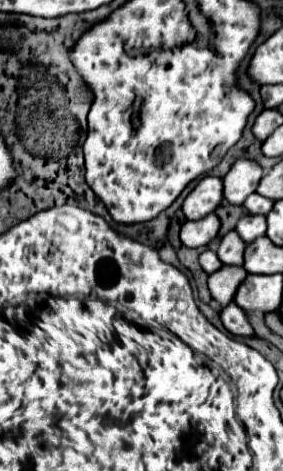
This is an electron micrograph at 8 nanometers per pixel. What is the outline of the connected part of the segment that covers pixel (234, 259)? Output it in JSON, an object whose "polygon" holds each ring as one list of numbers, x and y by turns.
{"polygon":[[228,232,220,240,216,254,224,266,242,266,244,250,246,250,246,244,240,240,240,236,236,232]]}

